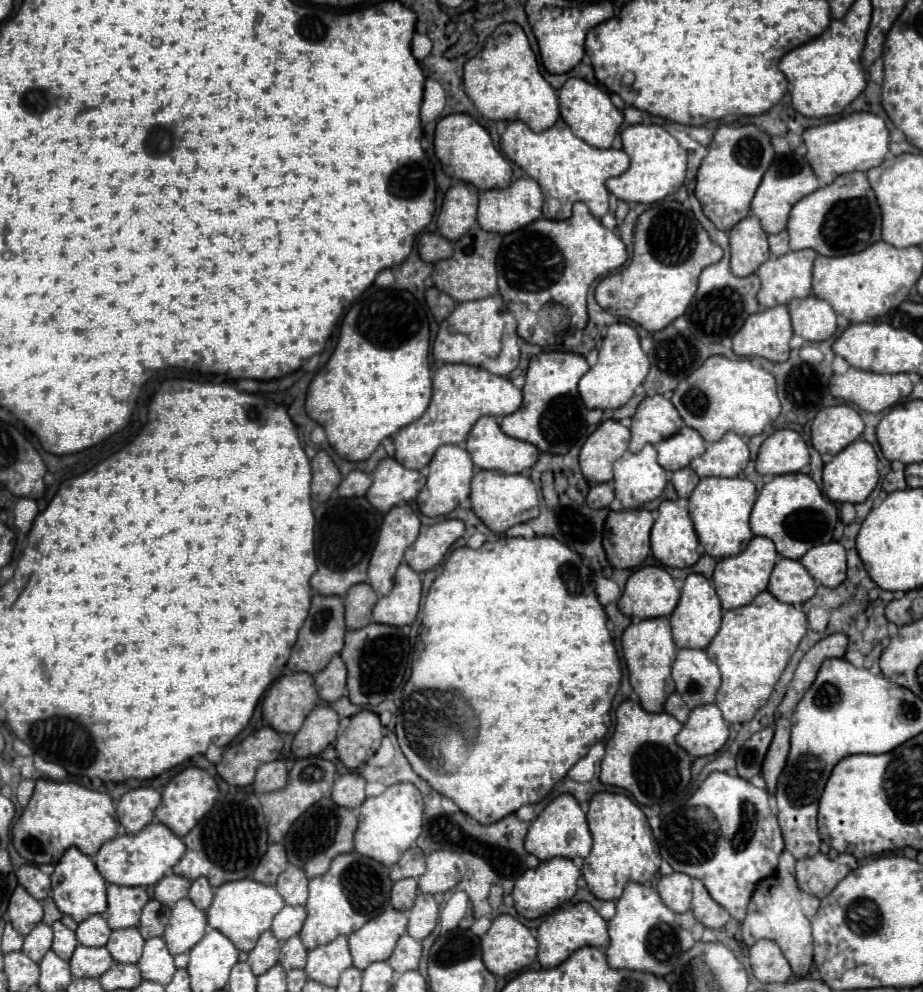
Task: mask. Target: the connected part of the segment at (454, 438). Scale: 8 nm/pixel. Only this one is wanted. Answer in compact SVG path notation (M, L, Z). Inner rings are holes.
M444 364L434 372L432 384L432 400L422 418L404 426L394 436L394 458L410 470L422 470L440 446L462 444L480 416L506 416L522 406L522 392L514 388L508 378L490 374L488 370L478 366Z

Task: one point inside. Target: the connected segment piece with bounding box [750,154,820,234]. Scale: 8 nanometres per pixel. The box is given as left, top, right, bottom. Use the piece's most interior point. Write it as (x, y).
(789, 178)

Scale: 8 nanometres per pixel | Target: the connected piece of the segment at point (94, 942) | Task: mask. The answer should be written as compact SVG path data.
M96 914L96 916L90 916L78 924L76 938L82 946L106 946L110 932L112 930L108 928L106 920Z

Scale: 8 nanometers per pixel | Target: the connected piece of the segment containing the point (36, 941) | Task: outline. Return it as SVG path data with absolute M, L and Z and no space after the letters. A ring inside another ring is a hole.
M38 922L32 928L32 932L24 938L22 952L30 956L34 962L40 962L42 956L50 950L50 946L52 946L52 928L44 922Z

